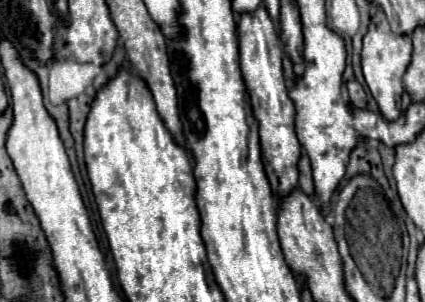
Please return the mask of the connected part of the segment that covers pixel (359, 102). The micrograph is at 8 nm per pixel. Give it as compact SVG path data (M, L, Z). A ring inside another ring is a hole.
M348 81L346 87L348 87L348 93L350 93L350 103L358 109L366 109L368 101L366 101L366 93L364 93L362 85L358 81Z

